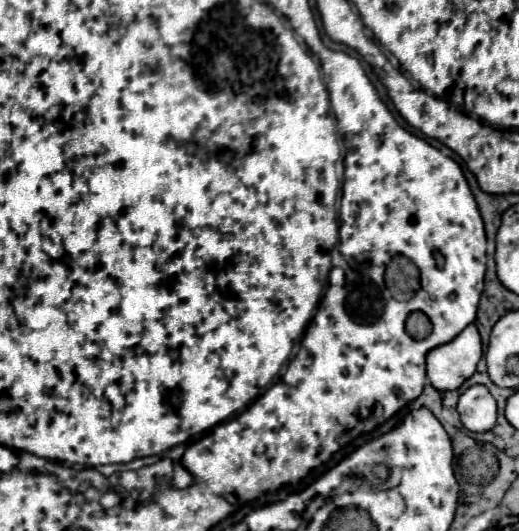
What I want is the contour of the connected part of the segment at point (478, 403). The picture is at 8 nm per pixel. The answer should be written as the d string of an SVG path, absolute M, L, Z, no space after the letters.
M473 384L471 388L467 388L459 398L457 410L467 430L485 432L491 430L491 426L495 426L497 404L487 386L483 384Z

